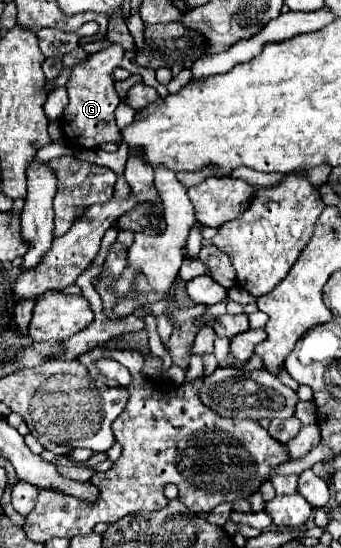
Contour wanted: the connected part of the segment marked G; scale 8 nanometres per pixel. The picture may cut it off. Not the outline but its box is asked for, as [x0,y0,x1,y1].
[61,45,125,149]

